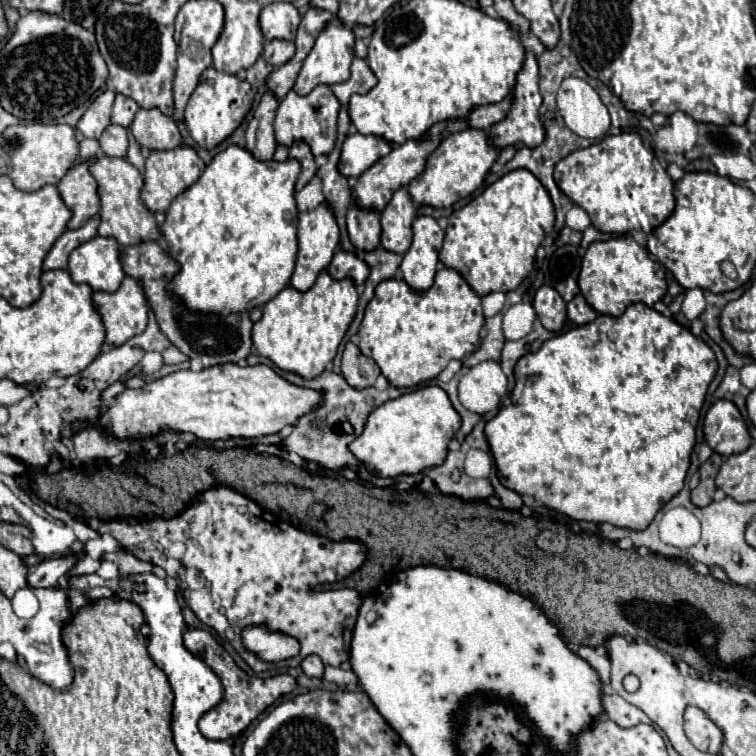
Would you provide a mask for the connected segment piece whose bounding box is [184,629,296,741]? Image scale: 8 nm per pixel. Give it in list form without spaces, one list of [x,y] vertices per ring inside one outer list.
[[[188,629],[184,633],[184,647],[194,653],[196,657],[204,659],[204,663],[218,675],[218,679],[224,685],[224,697],[222,701],[212,707],[208,713],[204,713],[204,717],[200,719],[200,731],[204,737],[208,739],[234,739],[238,737],[268,705],[272,705],[278,697],[290,693],[296,687],[296,681],[292,675],[282,673],[282,675],[274,675],[268,679],[260,679],[260,677],[248,677],[236,663],[234,659],[222,649],[222,645],[204,629]]]

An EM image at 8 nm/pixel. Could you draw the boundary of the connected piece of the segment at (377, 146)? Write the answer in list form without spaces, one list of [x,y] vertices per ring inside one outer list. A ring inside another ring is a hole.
[[[350,133],[342,145],[340,173],[346,177],[360,177],[368,167],[372,167],[380,157],[392,151],[392,143],[376,135]]]

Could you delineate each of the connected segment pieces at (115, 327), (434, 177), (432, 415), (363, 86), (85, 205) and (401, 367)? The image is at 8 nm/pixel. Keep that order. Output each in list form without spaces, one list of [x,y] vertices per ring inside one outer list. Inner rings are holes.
[[[126,275],[114,293],[96,291],[94,303],[100,309],[108,343],[118,347],[146,329],[148,301],[138,279]]]
[[[466,129],[452,133],[430,155],[424,173],[418,175],[408,185],[408,191],[416,203],[432,205],[432,207],[450,207],[458,199],[464,199],[470,193],[474,193],[484,183],[484,177],[490,171],[492,163],[498,159],[498,153],[500,149],[492,147],[488,143],[486,133],[480,129]]]
[[[426,385],[376,407],[370,413],[362,435],[350,445],[350,451],[358,461],[378,471],[380,477],[396,477],[402,473],[414,475],[426,467],[444,463],[448,443],[458,429],[460,415],[452,407],[446,391],[438,385]]]
[[[356,57],[352,61],[352,69],[350,71],[352,73],[350,73],[350,79],[348,81],[336,83],[336,85],[330,87],[342,105],[348,103],[350,95],[354,95],[354,93],[364,95],[364,93],[368,93],[376,85],[376,75],[372,73],[372,69],[368,67],[368,63],[364,59],[358,59]]]
[[[96,155],[88,157],[80,165],[72,167],[58,183],[58,191],[64,199],[64,203],[74,213],[68,223],[68,229],[82,227],[90,217],[98,215],[98,211],[100,211],[100,197],[98,197],[96,179],[88,171],[88,167],[92,165],[92,159],[96,159]]]
[[[444,267],[426,291],[414,291],[402,279],[378,283],[358,331],[358,347],[366,357],[376,361],[382,375],[388,377],[394,387],[414,387],[440,375],[448,361],[474,353],[482,325],[480,295],[468,287],[458,271]]]

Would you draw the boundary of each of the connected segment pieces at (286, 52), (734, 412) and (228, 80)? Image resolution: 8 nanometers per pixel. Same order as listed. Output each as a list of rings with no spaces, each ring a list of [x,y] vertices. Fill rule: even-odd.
[[[274,39],[274,41],[268,41],[268,45],[262,51],[262,57],[264,57],[266,63],[270,63],[274,67],[280,67],[280,65],[284,65],[292,59],[294,51],[296,51],[296,47],[294,47],[292,41]]]
[[[726,399],[716,401],[704,417],[706,443],[720,455],[728,457],[734,451],[746,451],[752,443],[746,421],[734,403]]]
[[[208,67],[200,75],[200,83],[186,103],[184,123],[186,123],[192,139],[200,147],[212,149],[212,147],[220,145],[242,123],[242,119],[246,117],[246,113],[252,107],[252,99],[254,99],[254,93],[252,93],[248,81],[242,81],[230,73],[216,71],[214,67]]]

